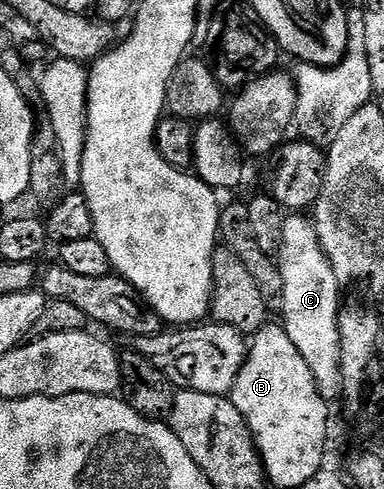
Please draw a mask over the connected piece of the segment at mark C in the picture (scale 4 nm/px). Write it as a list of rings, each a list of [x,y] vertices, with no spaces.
[[[297,213],[286,216],[282,241],[277,256],[283,279],[283,293],[279,301],[283,311],[281,324],[309,365],[322,397],[333,403],[344,394],[340,324],[343,302],[339,299],[341,286],[338,276],[318,241],[318,233],[306,216]]]

